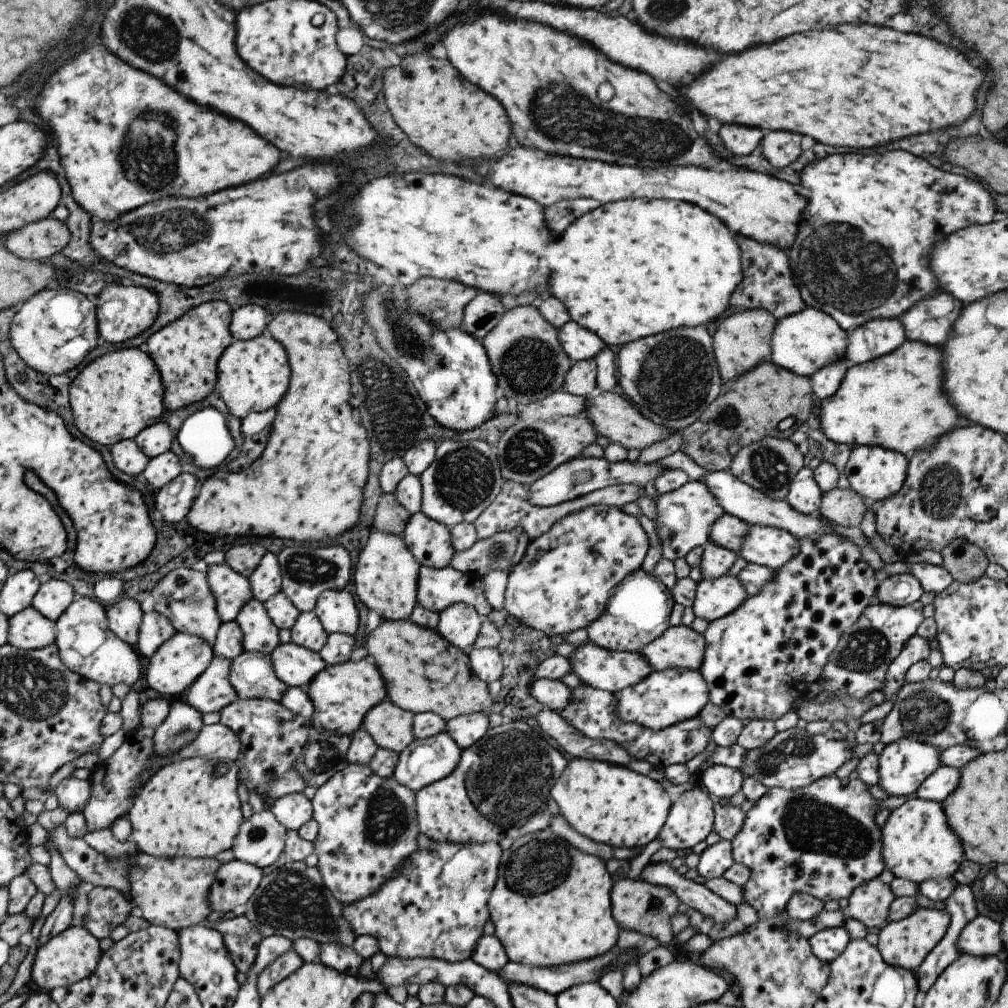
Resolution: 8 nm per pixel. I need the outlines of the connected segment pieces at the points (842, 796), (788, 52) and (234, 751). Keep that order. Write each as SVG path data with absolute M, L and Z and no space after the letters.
M832 775L802 788L767 789L747 810L739 832L730 841L734 863L745 866L750 873L742 887L743 901L755 910L759 920L765 920L784 913L793 894L809 894L823 903L848 898L853 888L876 878L885 869L881 860L881 830L873 820L878 811L879 801L871 798L859 778L840 781Z
M843 24L837 30L823 28L793 34L773 44L729 54L689 84L683 94L695 110L719 122L789 130L811 136L821 144L861 150L965 122L973 113L975 94L984 82L983 75L961 52L931 38L903 34L885 26Z
M223 724L202 725L199 734L179 752L165 758L163 765L194 757L235 761L241 750L239 738Z

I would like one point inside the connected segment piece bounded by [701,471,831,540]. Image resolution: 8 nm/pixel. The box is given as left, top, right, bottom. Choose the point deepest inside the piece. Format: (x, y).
(736, 498)

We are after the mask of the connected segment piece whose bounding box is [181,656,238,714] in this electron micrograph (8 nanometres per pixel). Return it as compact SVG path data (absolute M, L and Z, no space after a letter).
M213 656L208 668L182 695L185 704L201 714L219 712L221 708L238 700L229 684L229 658Z

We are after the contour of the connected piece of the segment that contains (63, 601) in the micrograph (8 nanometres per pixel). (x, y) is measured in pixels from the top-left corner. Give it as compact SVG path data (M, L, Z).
M44 578L32 606L43 613L45 617L56 622L71 602L74 602L73 590L69 584L59 582L54 578Z

